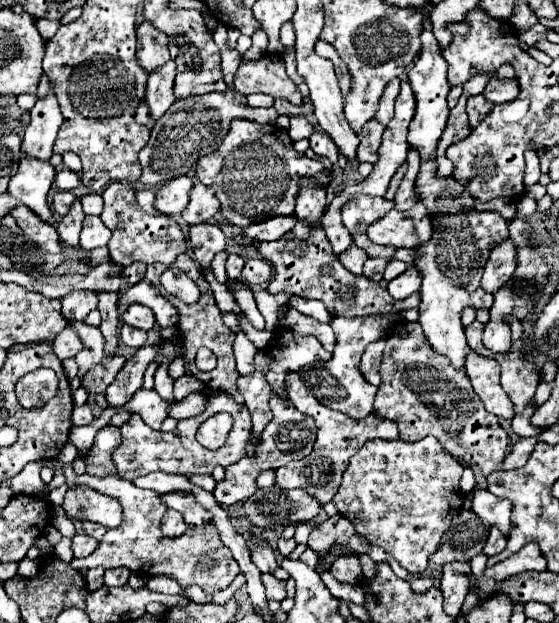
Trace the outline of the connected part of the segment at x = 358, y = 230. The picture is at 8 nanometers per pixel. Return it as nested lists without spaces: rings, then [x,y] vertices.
[[[358,196],[350,202],[346,202],[342,206],[342,222],[348,228],[348,232],[354,238],[354,244],[358,248],[362,248],[370,258],[386,258],[390,260],[396,254],[394,246],[378,246],[374,244],[368,234],[366,228],[376,222],[378,218],[382,218],[384,214],[388,214],[394,208],[392,200],[386,198],[374,198],[374,196]]]

